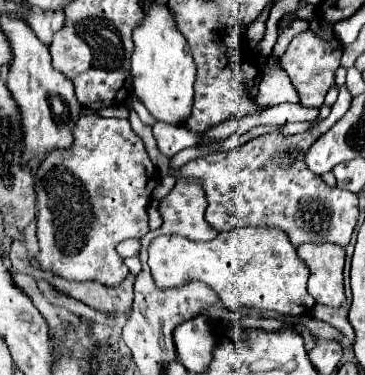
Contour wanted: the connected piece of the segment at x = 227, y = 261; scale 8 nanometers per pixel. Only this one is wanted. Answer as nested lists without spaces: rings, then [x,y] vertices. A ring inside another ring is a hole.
[[[277,227],[233,229],[205,243],[189,241],[181,235],[163,235],[149,245],[149,267],[157,287],[177,287],[189,279],[207,283],[229,311],[243,305],[303,315],[315,305],[315,299],[307,293],[309,269],[297,257],[287,233]]]

